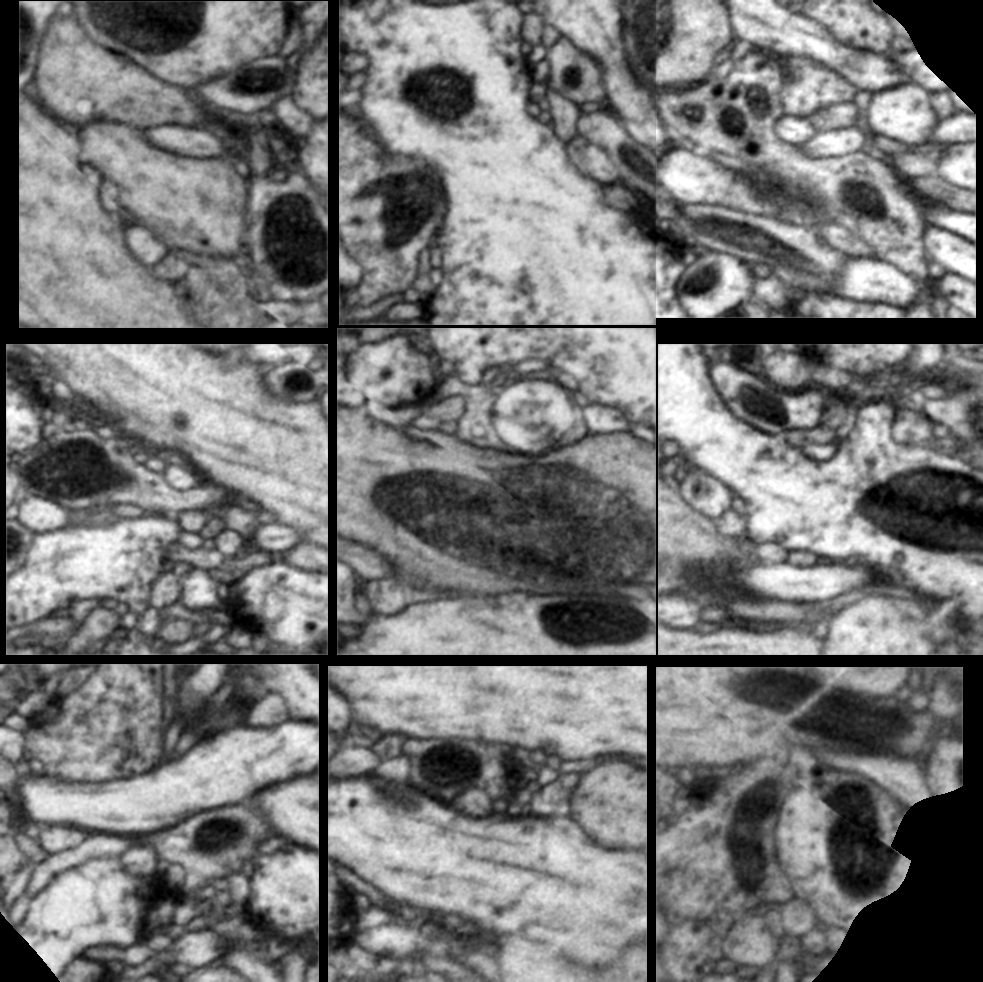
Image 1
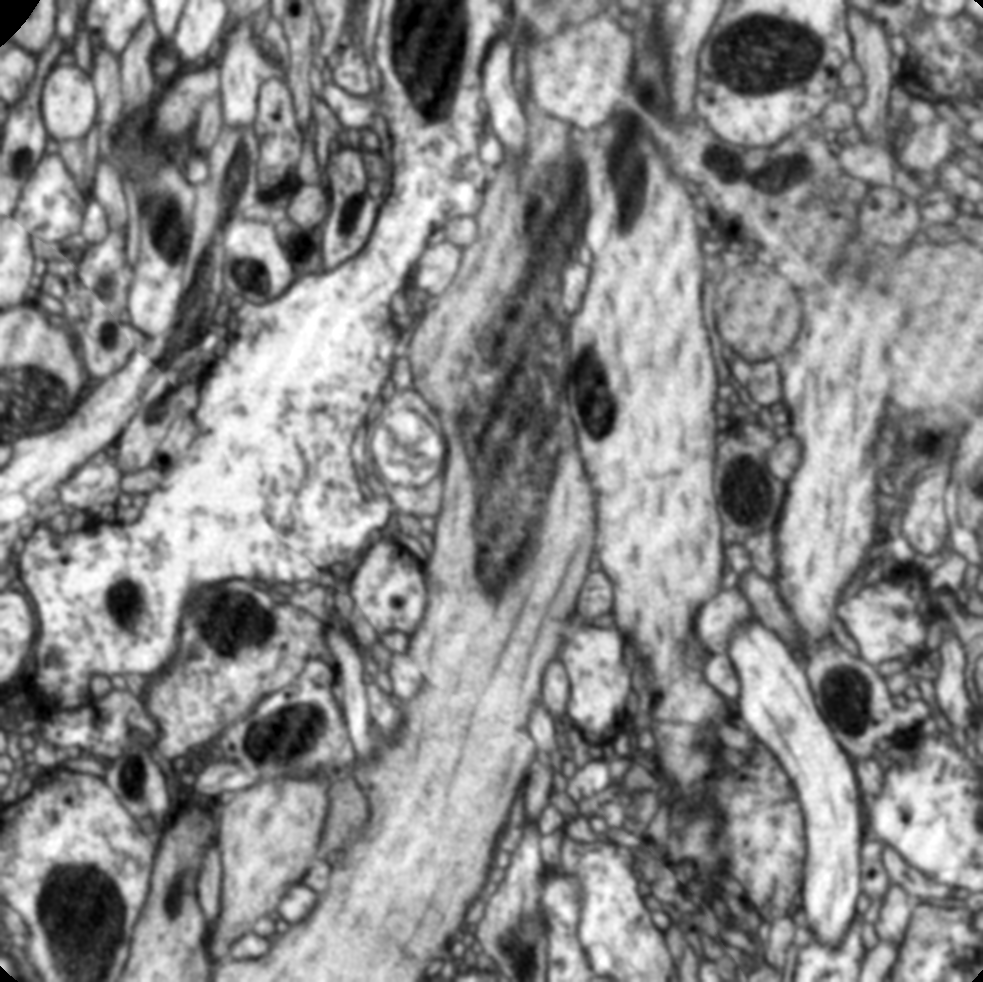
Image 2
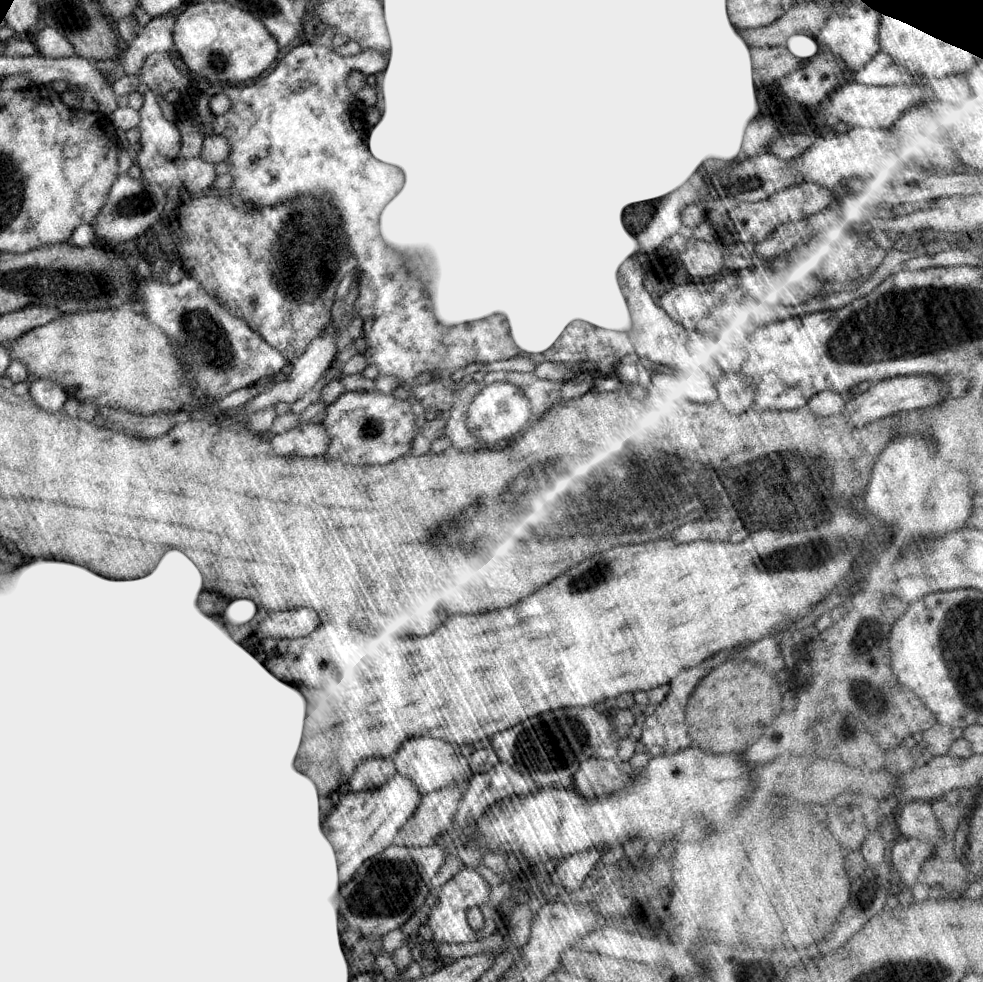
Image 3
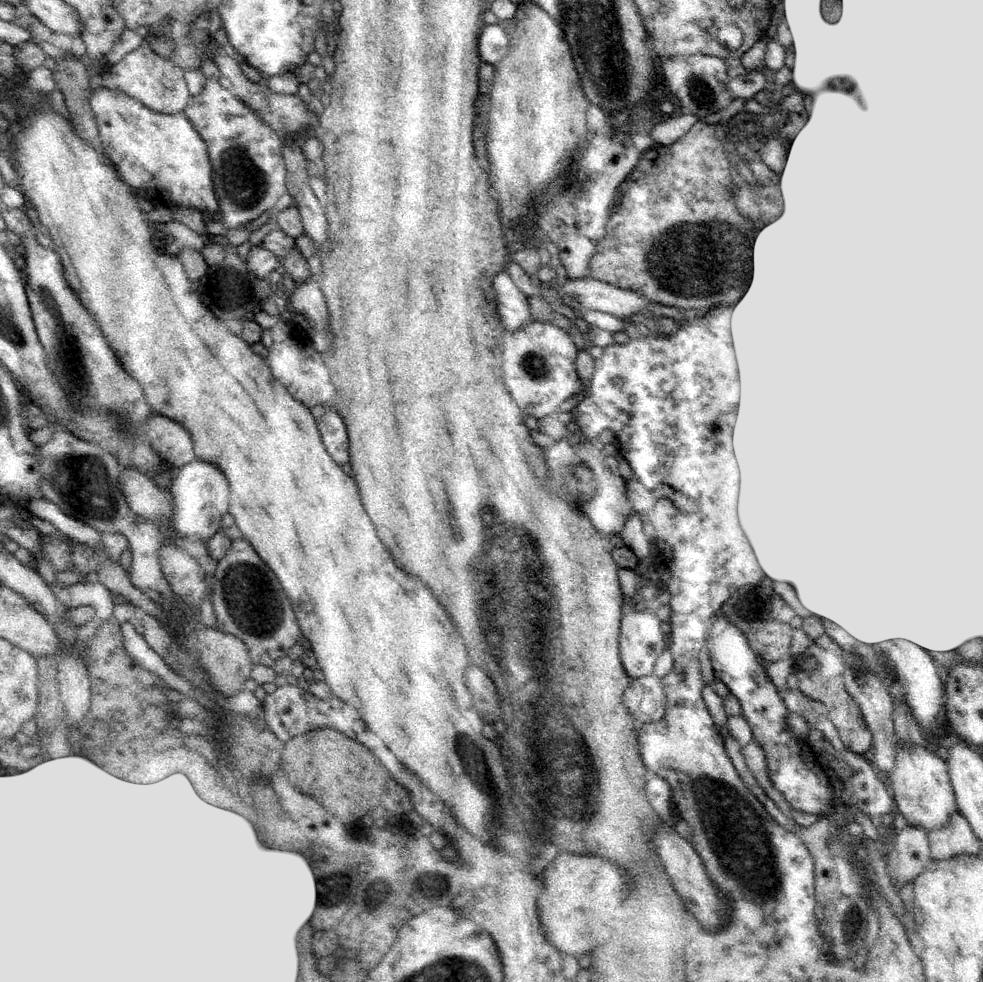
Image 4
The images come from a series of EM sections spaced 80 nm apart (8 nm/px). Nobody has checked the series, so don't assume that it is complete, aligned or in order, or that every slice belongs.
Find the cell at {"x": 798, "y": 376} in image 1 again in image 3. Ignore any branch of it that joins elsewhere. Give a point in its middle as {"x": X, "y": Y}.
{"x": 700, "y": 258}

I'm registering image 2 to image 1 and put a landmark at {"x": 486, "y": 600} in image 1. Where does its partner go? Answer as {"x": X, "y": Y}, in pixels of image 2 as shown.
{"x": 586, "y": 491}

